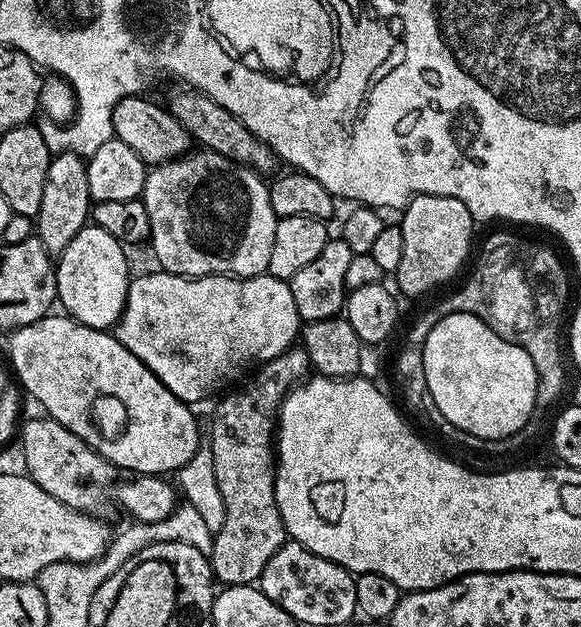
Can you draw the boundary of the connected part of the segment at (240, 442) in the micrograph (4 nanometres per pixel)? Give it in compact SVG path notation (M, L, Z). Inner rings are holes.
M292 345L282 351L276 359L270 359L268 363L262 364L254 372L256 375L251 380L248 378L246 382L239 385L244 385L244 387L236 386L234 390L227 393L232 393L232 395L224 394L222 396L224 399L215 407L215 416L210 416L214 472L225 505L225 523L220 531L214 534L215 543L209 552L211 568L215 579L220 584L229 587L246 583L258 584L265 565L269 565L269 557L273 557L273 553L277 553L277 549L281 549L281 545L288 542L289 536L281 513L277 509L277 497L275 496L276 458L273 440L277 434L279 407L283 403L283 398L308 374L306 371L309 371L310 367L311 362L307 352L303 350L302 346Z

